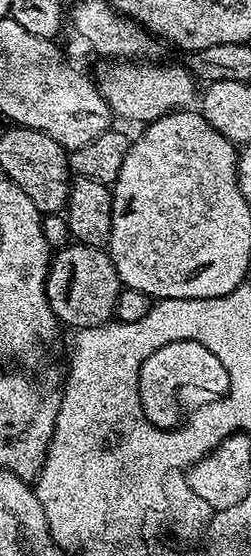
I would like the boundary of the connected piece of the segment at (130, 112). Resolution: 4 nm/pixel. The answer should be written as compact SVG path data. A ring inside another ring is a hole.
M102 61L96 74L98 91L104 97L104 101L110 106L111 112L122 119L131 119L137 125L145 125L159 119L162 115L169 115L172 111L180 111L191 106L195 102L194 85L196 79L190 73L190 68L185 65L177 67L167 61Z

